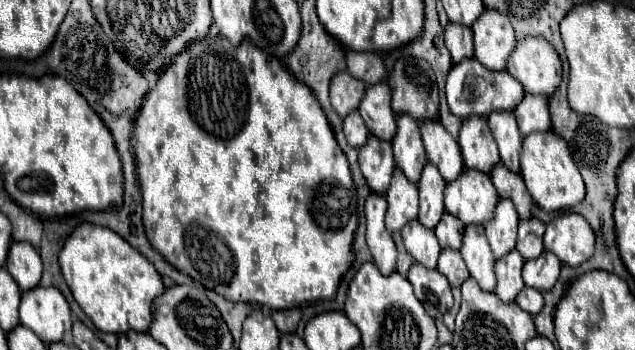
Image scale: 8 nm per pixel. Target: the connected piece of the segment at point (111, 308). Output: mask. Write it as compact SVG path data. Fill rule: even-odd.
M78 225L64 241L60 269L76 303L100 331L148 331L152 323L152 301L164 293L162 277L152 263L148 263L148 259L144 259L144 255L140 255L130 243L124 243L120 235L102 225Z

